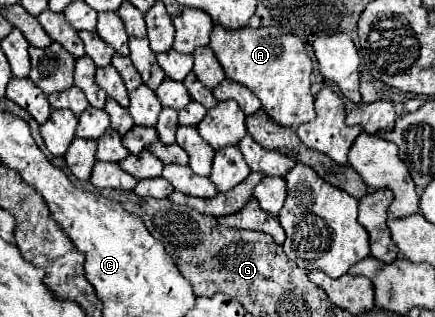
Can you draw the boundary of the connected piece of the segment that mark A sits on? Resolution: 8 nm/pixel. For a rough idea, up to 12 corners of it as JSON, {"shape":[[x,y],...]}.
{"shape":[[214,25],[210,49],[278,125],[316,117],[312,61],[276,27]]}

